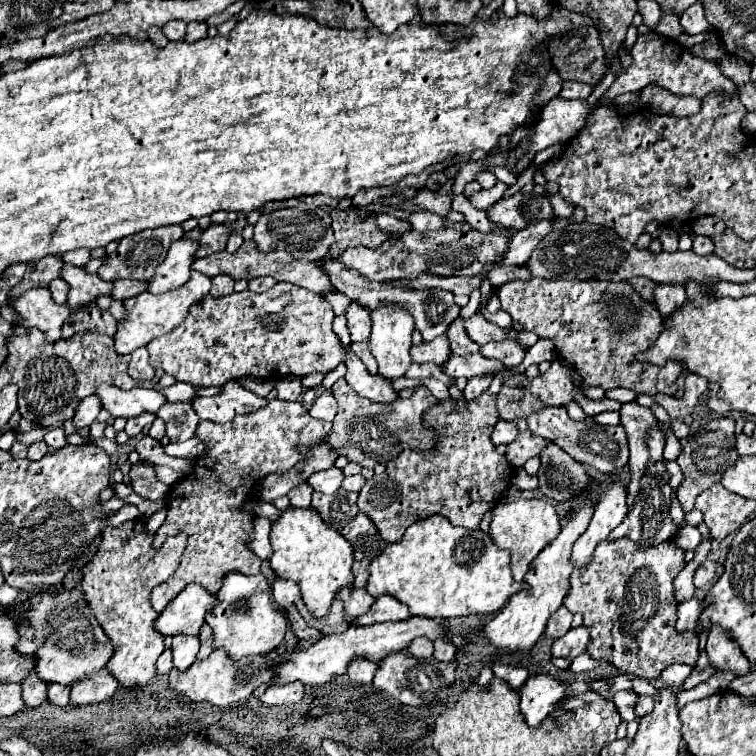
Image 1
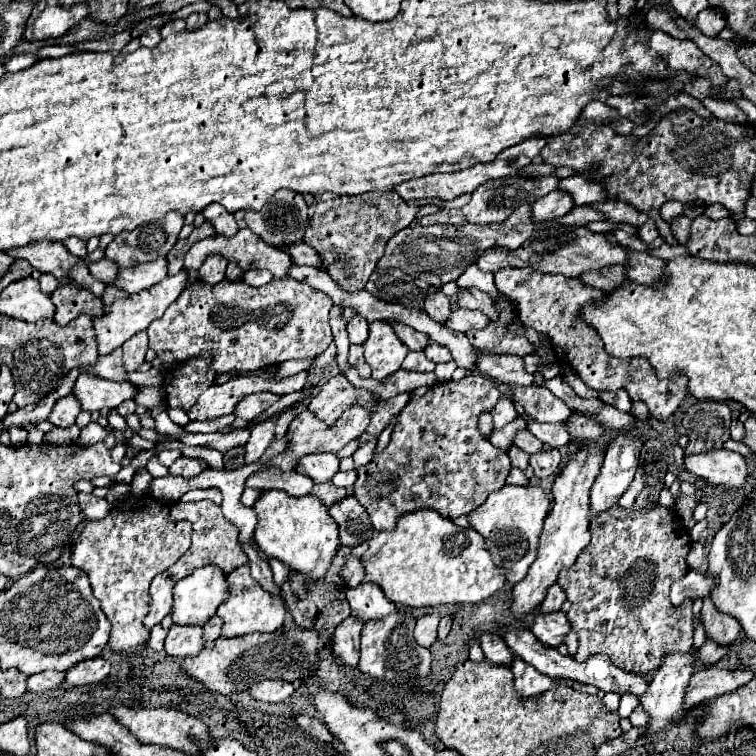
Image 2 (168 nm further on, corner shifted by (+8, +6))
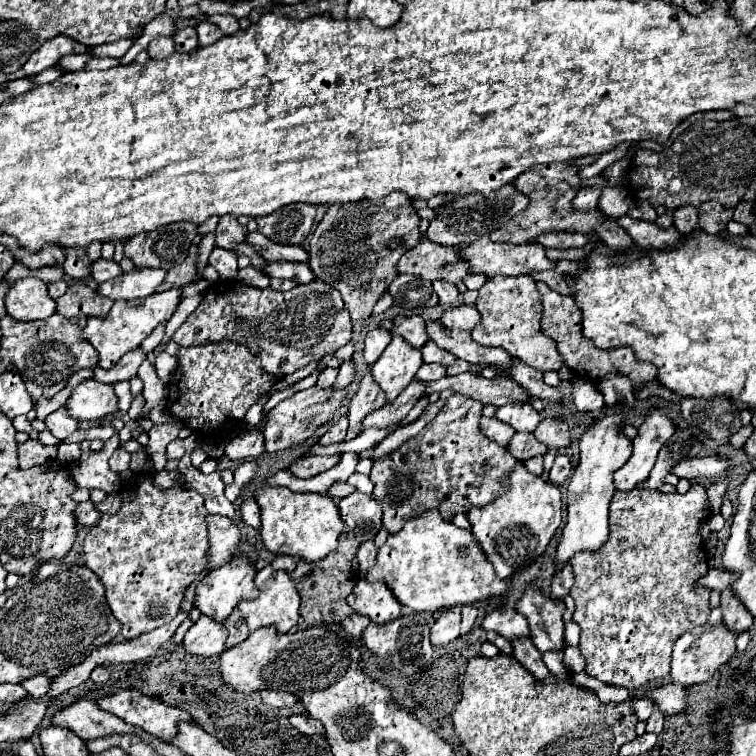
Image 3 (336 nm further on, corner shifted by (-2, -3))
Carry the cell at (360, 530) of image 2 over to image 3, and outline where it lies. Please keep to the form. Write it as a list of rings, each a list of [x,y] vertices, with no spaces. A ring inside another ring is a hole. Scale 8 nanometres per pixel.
[[[352,493],[350,497],[342,499],[338,503],[340,507],[340,517],[346,523],[348,533],[352,533],[358,543],[364,541],[372,541],[380,527],[382,527],[382,509],[378,505],[378,501],[372,499],[372,495],[364,495],[364,493]]]

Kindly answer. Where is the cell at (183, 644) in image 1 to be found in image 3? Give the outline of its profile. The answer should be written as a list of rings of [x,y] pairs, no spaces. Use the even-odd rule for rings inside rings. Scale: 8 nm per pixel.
[[[202,615],[186,633],[182,647],[186,653],[190,655],[198,655],[198,657],[214,657],[220,655],[224,651],[224,643],[226,643],[226,629],[222,627],[222,623],[212,621],[210,617]]]

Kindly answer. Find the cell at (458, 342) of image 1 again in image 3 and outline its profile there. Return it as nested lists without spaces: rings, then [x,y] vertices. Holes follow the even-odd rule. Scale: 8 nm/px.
[[[434,281],[432,285],[434,285],[434,291],[438,293],[438,299],[440,299],[442,307],[454,305],[454,301],[458,299],[456,285],[450,285],[450,283],[444,283],[444,281]]]

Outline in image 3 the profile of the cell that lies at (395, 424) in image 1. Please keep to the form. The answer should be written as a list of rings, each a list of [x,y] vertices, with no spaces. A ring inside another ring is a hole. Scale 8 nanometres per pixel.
[[[344,415],[318,439],[318,443],[320,445],[330,445],[330,443],[336,443],[336,441],[342,441],[346,437],[346,429],[348,429],[348,417]]]

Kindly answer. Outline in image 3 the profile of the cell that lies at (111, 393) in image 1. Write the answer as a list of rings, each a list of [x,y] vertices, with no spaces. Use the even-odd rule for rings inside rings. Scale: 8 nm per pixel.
[[[86,379],[72,391],[66,409],[80,421],[98,421],[118,411],[118,397],[112,385]]]

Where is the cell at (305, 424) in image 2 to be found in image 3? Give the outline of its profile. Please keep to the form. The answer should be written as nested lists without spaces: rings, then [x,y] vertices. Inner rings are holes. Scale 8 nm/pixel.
[[[414,379],[394,401],[388,401],[382,409],[368,413],[362,419],[362,429],[360,431],[380,429],[380,427],[386,427],[386,425],[400,423],[408,415],[408,411],[416,405],[416,401],[422,397],[422,385],[424,385],[422,381]]]

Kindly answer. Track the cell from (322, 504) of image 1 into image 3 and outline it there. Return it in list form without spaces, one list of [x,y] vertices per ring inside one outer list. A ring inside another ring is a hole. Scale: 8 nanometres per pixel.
[[[338,483],[338,485],[332,485],[332,487],[330,487],[328,495],[330,495],[334,501],[340,501],[340,499],[344,499],[344,497],[352,495],[354,491],[356,491],[356,489],[354,489],[354,487],[350,487],[348,483]]]

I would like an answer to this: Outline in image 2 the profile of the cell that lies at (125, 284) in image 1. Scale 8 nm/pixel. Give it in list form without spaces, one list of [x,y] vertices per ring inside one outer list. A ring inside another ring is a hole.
[[[98,260],[98,262],[88,262],[88,270],[94,278],[98,278],[104,284],[112,284],[116,280],[118,266],[112,260]]]

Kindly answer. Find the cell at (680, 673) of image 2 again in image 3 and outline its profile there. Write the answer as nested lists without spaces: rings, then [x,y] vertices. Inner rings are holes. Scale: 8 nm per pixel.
[[[720,623],[716,627],[708,627],[702,625],[698,629],[692,629],[688,633],[684,633],[676,645],[674,645],[674,653],[672,653],[672,671],[670,677],[674,683],[680,683],[682,687],[692,687],[698,683],[706,683],[710,681],[710,677],[714,675],[714,671],[724,665],[732,653],[736,651],[736,637]]]

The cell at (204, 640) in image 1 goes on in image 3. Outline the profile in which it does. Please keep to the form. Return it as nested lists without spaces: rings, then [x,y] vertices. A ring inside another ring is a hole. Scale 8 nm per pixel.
[[[234,609],[232,615],[222,623],[228,631],[228,641],[226,641],[226,647],[236,647],[242,639],[248,637],[248,629],[246,629],[246,623],[242,621],[242,615]]]

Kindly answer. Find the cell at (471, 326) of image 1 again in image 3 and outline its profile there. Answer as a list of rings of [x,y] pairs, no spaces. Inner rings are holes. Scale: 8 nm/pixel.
[[[456,305],[456,307],[446,309],[440,321],[446,329],[458,329],[458,331],[470,333],[476,325],[480,325],[480,313],[476,311],[476,307]]]

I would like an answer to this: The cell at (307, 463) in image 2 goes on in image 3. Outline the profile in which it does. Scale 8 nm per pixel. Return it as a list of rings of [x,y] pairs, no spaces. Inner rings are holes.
[[[304,455],[304,457],[298,457],[292,465],[290,465],[290,471],[296,475],[296,477],[314,477],[322,471],[328,471],[332,469],[336,463],[340,461],[340,455],[330,455],[330,457],[316,457],[316,455]]]

